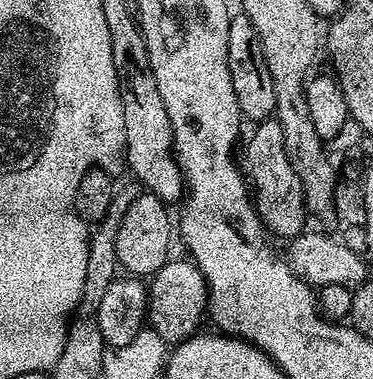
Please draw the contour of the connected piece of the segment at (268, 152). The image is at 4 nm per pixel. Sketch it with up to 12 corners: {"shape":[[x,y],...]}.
{"shape":[[275,120],[255,123],[242,169],[263,229],[305,229],[302,184]]}

